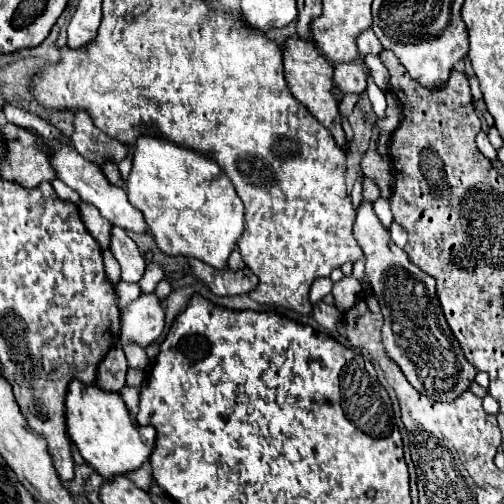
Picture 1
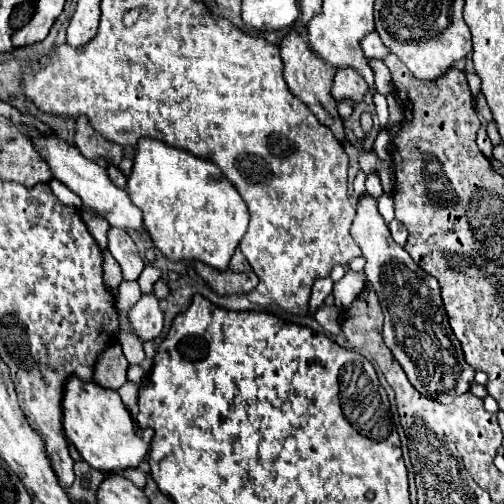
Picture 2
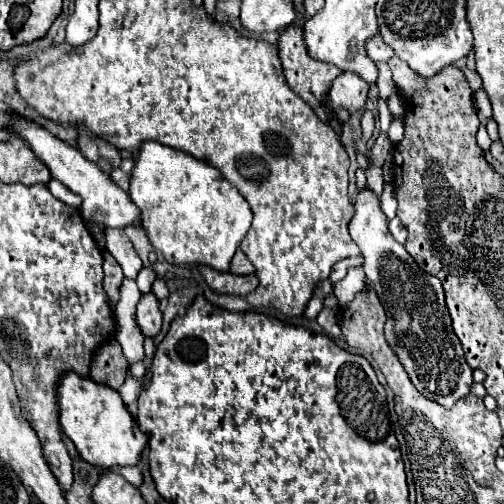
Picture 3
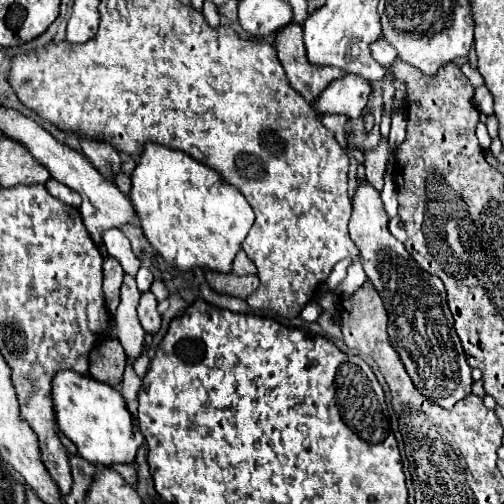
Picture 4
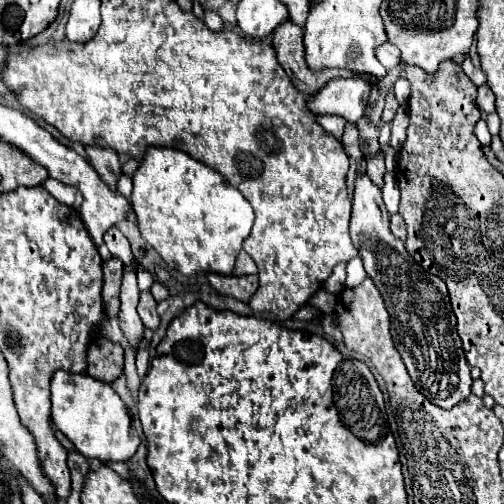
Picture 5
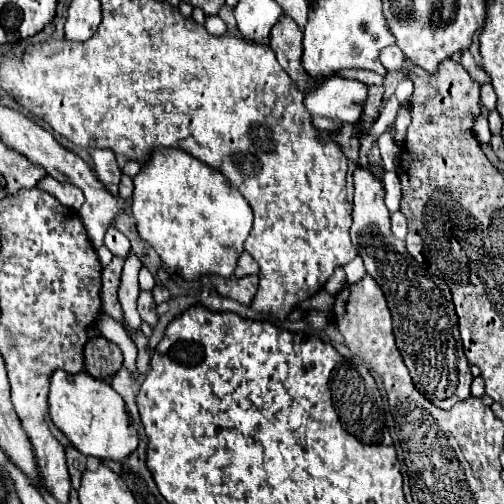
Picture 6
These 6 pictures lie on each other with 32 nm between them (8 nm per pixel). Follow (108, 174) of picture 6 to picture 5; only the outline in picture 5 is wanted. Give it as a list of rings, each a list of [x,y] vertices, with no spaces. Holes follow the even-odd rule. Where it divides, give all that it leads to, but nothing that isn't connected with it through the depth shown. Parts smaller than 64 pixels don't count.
[[[86,148],[90,162],[94,166],[94,170],[100,174],[100,178],[112,188],[116,190],[118,178],[122,174],[120,170],[120,162],[118,162],[118,154],[112,152],[112,148]]]

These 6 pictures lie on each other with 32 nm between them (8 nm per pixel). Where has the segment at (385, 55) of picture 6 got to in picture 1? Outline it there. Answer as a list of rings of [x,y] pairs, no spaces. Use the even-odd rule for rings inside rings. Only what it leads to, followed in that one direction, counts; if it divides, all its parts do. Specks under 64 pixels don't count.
[[[372,30],[364,32],[364,36],[360,36],[358,42],[358,48],[360,48],[360,54],[362,56],[368,56],[368,54],[374,54],[374,56],[380,56],[380,52],[384,52],[380,40],[376,38],[376,34]]]

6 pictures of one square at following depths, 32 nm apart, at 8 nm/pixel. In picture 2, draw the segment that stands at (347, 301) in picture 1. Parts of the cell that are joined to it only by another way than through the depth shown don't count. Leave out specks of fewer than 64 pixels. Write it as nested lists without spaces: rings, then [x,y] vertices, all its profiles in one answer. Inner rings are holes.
[[[348,270],[346,276],[334,284],[334,298],[336,298],[336,306],[340,310],[348,308],[348,304],[352,304],[352,300],[364,290],[366,286],[366,276],[364,272],[354,272],[354,270]]]

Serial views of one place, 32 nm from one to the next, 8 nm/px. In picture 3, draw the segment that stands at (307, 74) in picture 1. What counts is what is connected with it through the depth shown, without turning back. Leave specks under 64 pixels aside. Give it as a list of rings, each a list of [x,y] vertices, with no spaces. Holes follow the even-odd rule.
[[[290,24],[288,28],[284,28],[280,32],[278,54],[280,54],[282,66],[284,66],[288,86],[292,86],[292,90],[316,110],[320,120],[328,120],[330,116],[334,116],[334,112],[320,112],[320,108],[316,108],[316,104],[320,104],[320,96],[324,96],[324,92],[328,92],[328,84],[332,84],[332,80],[336,76],[340,76],[342,70],[336,68],[336,66],[330,66],[330,64],[320,64],[320,62],[316,62],[308,56],[306,44],[304,44],[304,38],[302,38],[302,28],[298,24]]]

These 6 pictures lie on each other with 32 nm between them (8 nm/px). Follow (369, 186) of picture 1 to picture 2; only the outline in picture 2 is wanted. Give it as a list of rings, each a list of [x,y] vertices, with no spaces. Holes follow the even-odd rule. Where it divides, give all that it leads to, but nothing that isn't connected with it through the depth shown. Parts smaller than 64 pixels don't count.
[[[376,172],[366,178],[366,192],[370,196],[374,196],[374,198],[380,198],[382,196],[382,184],[380,184],[380,178],[378,178]]]

